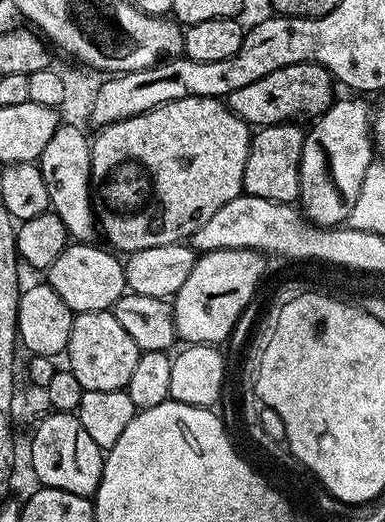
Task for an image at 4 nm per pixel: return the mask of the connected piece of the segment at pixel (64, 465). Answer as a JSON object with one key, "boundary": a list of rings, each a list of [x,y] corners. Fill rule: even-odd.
{"boundary":[[[54,411],[42,417],[32,430],[34,430],[34,438],[30,441],[30,465],[34,468],[35,475],[42,480],[39,482],[48,489],[59,489],[68,491],[72,495],[93,498],[102,478],[104,451],[100,447],[96,447],[96,443],[92,443],[92,438],[89,437],[88,431],[84,431],[78,416],[74,413]]]}

